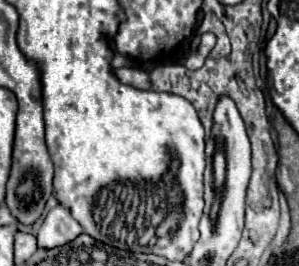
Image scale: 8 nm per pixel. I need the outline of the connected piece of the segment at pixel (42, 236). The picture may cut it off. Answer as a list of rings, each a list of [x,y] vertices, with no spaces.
[[[56,206],[48,212],[44,218],[40,230],[38,230],[38,246],[40,248],[58,248],[82,234],[80,224],[70,216],[70,212],[64,206]]]

